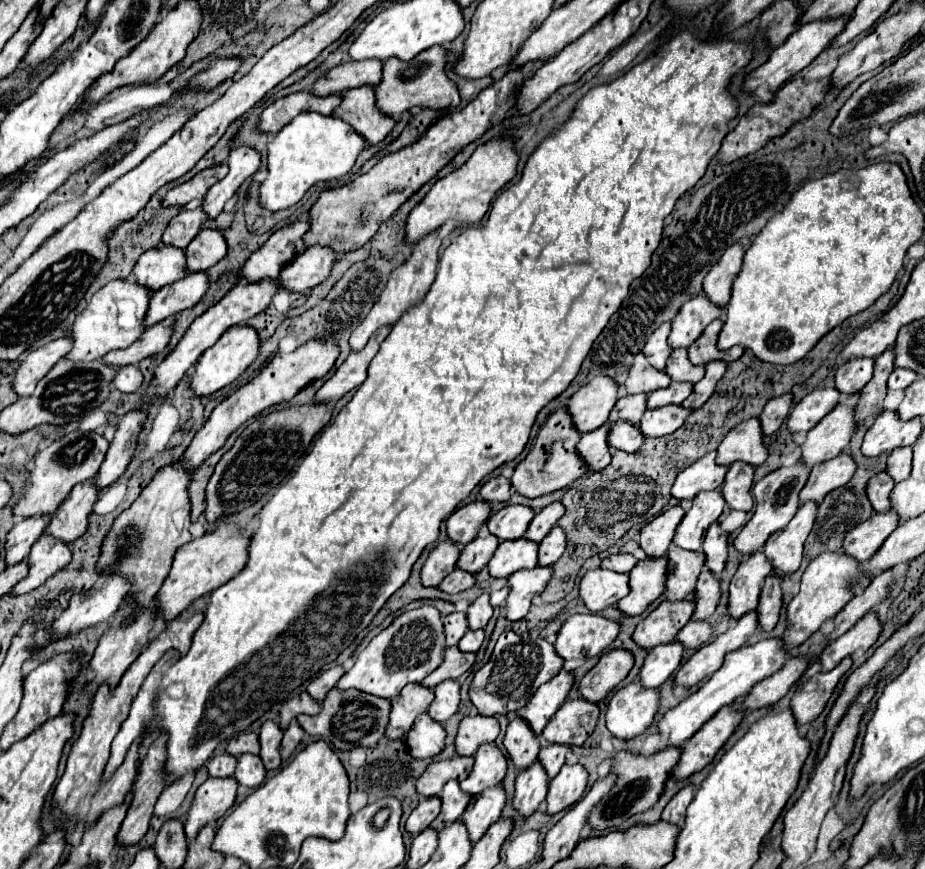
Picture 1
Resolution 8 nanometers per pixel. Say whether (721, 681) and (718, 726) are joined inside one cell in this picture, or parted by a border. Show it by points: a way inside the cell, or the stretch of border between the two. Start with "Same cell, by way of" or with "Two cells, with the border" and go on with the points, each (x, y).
Two cells, with the border (681, 747), (710, 718), (713, 718), (720, 708), (732, 705), (733, 703), (736, 704)

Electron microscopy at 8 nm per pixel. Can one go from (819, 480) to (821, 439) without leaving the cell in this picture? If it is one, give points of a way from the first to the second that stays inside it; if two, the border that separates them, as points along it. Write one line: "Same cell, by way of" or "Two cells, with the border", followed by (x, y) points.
Two cells, with the border (811, 469), (815, 468), (818, 464), (823, 464), (828, 460), (832, 460), (832, 458), (836, 458), (836, 456), (844, 452)

